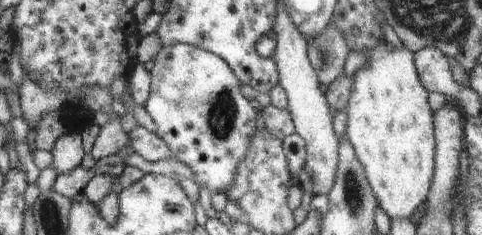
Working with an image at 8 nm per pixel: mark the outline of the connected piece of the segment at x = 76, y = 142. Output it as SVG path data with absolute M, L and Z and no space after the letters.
M67 131L56 140L51 153L52 167L57 173L70 173L76 166L81 165L82 157L85 155L81 135Z

